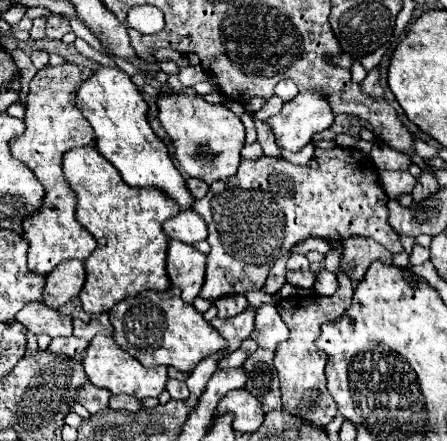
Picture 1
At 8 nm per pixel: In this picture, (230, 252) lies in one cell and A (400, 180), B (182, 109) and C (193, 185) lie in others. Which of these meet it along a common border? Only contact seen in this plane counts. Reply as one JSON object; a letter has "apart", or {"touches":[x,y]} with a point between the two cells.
{"A":{"touches":[381,184]},"B":{"touches":[229,176]},"C":{"touches":[204,195]}}

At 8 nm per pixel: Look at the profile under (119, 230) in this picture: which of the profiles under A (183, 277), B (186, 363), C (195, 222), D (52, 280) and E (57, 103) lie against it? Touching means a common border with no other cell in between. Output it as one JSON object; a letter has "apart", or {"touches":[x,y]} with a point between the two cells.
{"A":{"touches":[165,263]},"B":{"touches":[139,291]},"C":{"touches":[163,224]},"D":{"touches":[85,278]},"E":{"touches":[74,197]}}

